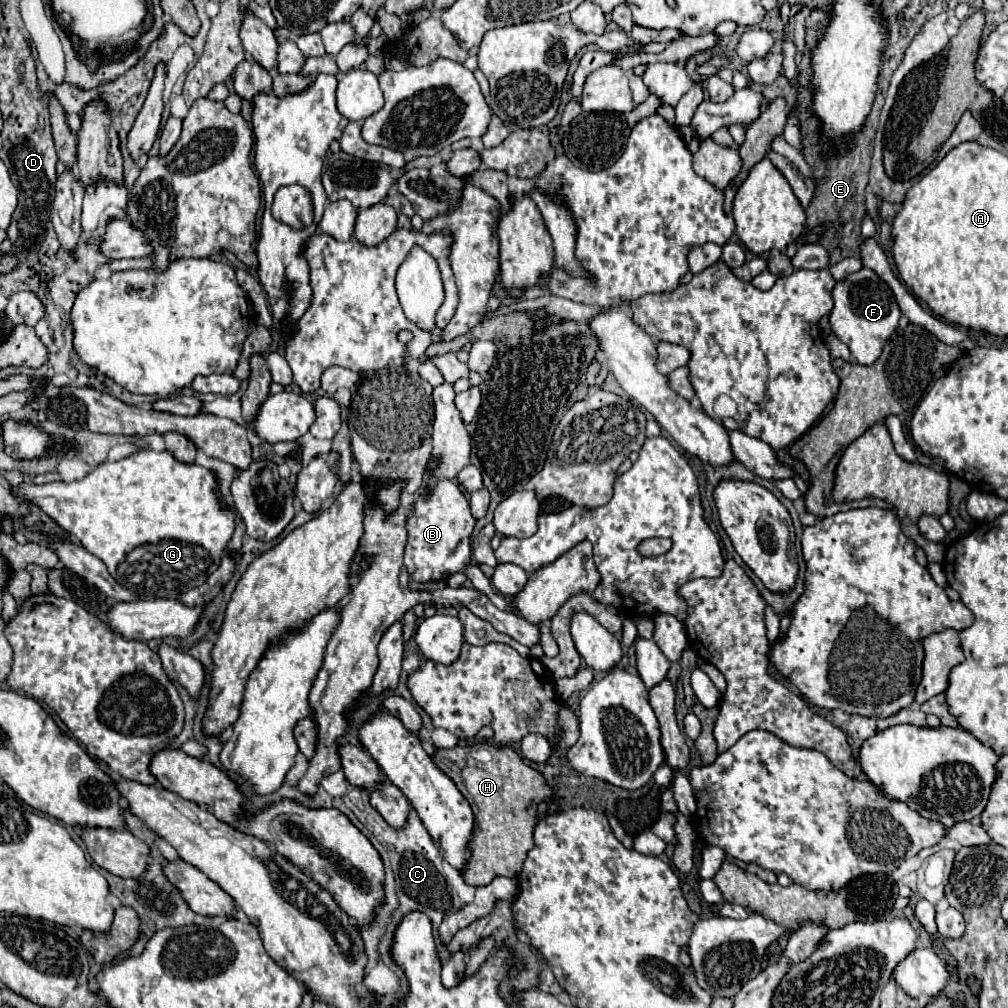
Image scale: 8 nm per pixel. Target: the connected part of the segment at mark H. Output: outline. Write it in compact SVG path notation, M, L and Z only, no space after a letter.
M482 743L482 749L492 755L492 763L480 763L476 759L480 745L458 745L454 749L438 749L432 761L456 783L466 801L474 811L474 841L470 845L472 857L464 869L464 881L470 885L488 885L496 875L502 877L518 877L522 871L522 863L530 847L534 847L534 827L538 825L538 803L550 803L556 799L554 789L546 783L544 775L532 767L528 767L522 757L512 747L498 747L490 743Z

